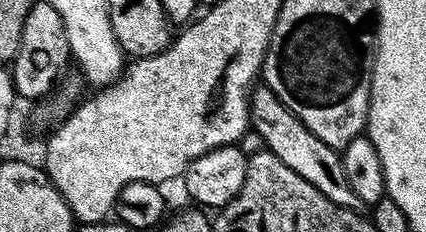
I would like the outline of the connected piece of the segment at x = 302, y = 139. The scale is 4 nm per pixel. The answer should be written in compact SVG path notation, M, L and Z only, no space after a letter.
M262 83L256 84L251 91L250 128L255 130L257 135L261 135L264 146L270 153L277 155L277 159L281 159L285 167L297 171L297 175L301 175L305 183L313 183L313 187L317 187L317 191L321 191L325 199L333 199L333 203L346 209L359 211L364 208L363 201L353 195L345 179L340 150L321 143L321 139L317 139L317 135L313 135L313 131L309 131L309 127L305 127L305 123L301 123L301 119L297 119L293 111L289 111L289 107L285 107L285 103L281 103L281 99L273 95L269 86Z

